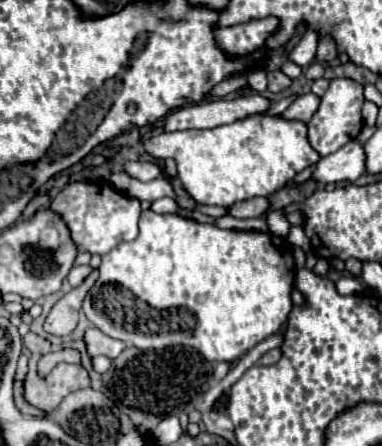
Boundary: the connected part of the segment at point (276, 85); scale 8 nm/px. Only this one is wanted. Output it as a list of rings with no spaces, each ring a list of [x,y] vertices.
[[[280,70],[268,71],[267,81],[268,90],[272,93],[278,93],[280,90],[284,90],[284,88],[288,88],[292,84],[292,80],[286,74],[282,74]]]

